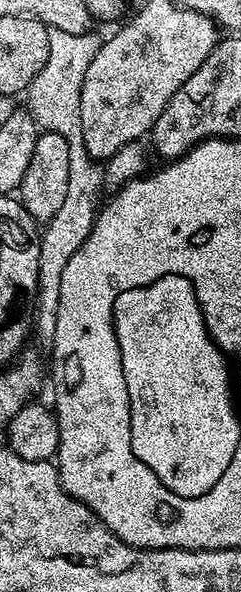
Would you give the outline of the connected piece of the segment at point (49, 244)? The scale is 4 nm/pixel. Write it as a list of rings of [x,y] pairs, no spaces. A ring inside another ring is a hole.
[[[49,30],[50,54],[46,56],[46,65],[42,65],[38,77],[34,77],[34,81],[28,86],[26,92],[26,98],[28,98],[26,109],[32,115],[32,120],[36,122],[37,128],[40,131],[58,133],[58,137],[62,137],[66,141],[66,145],[70,145],[70,178],[68,184],[66,184],[66,198],[63,199],[62,206],[58,208],[58,213],[54,213],[54,217],[48,220],[40,236],[40,252],[38,253],[38,296],[40,295],[40,304],[36,307],[34,335],[35,338],[37,335],[44,342],[44,345],[51,344],[58,321],[58,297],[62,289],[62,272],[66,270],[70,257],[74,257],[74,253],[78,253],[78,249],[82,249],[86,237],[90,237],[92,227],[96,224],[98,206],[102,201],[100,190],[103,189],[104,185],[106,186],[104,167],[90,157],[90,153],[84,144],[82,113],[80,112],[82,81],[86,81],[86,69],[90,69],[90,61],[94,61],[101,44],[101,40],[95,39],[94,35],[92,33],[79,35],[78,33]]]

